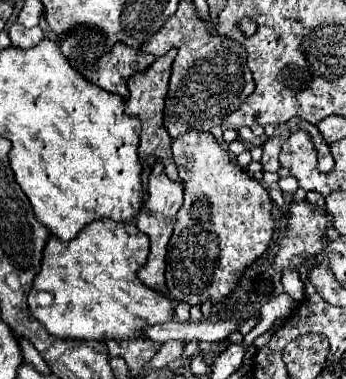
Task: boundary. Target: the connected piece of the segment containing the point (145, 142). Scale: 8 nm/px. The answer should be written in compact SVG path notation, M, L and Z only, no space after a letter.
M169 50L169 54L157 58L145 74L135 74L129 80L129 100L125 104L125 114L139 118L141 126L143 126L143 130L141 130L141 144L139 144L139 160L141 160L141 164L151 168L151 158L153 158L155 162L161 162L165 166L165 174L173 182L181 182L181 178L177 174L175 160L171 156L171 142L173 140L169 140L169 134L165 134L165 128L163 128L163 102L165 102L167 82L169 82L171 64L173 64L175 56L177 56L177 50Z

